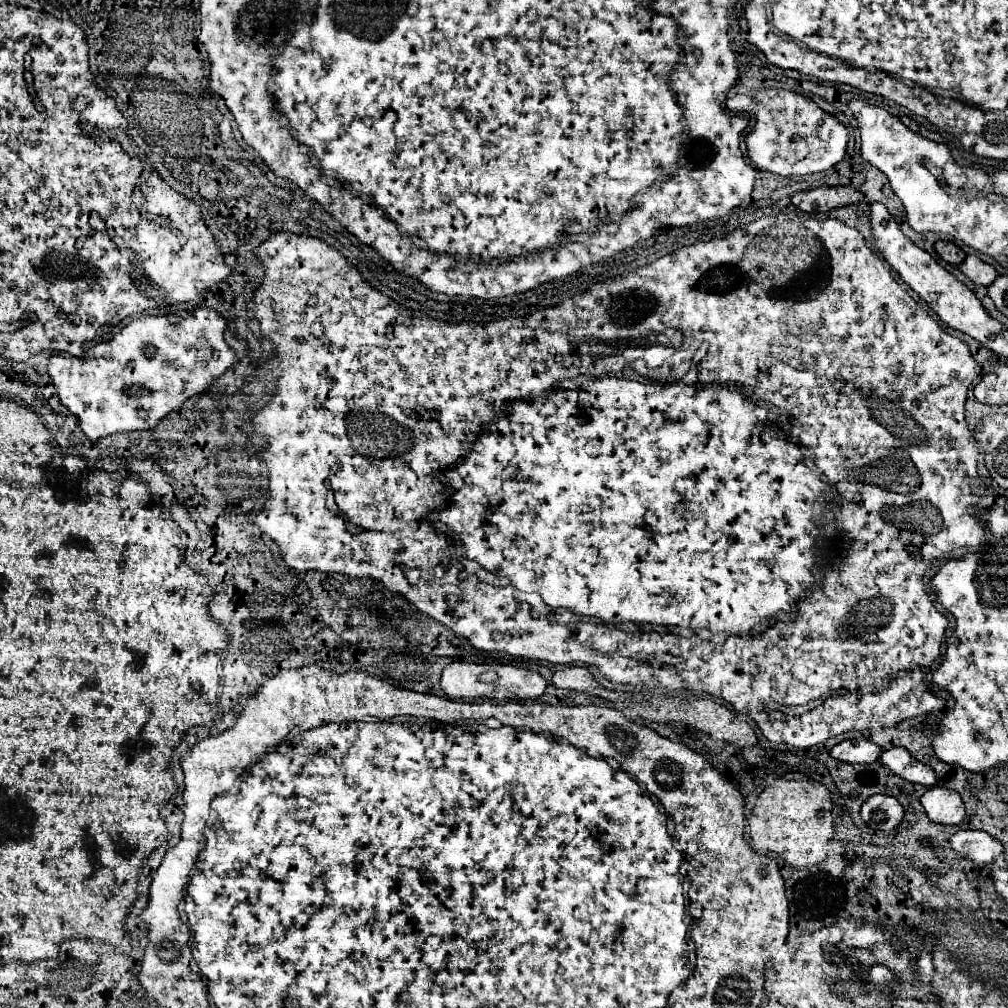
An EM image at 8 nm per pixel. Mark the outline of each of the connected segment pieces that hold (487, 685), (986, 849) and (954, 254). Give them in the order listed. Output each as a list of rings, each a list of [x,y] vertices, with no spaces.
[[[455,661],[449,665],[449,669],[443,669],[443,691],[451,699],[497,699],[497,701],[531,701],[537,699],[545,693],[547,681],[525,667],[515,667],[515,665],[475,665],[475,663],[463,663]]]
[[[957,831],[949,839],[949,843],[957,855],[973,861],[975,865],[1007,867],[1001,841],[997,841],[985,831]]]
[[[937,241],[935,243],[935,251],[937,251],[937,255],[943,259],[943,261],[947,261],[947,263],[951,263],[951,265],[961,265],[963,261],[965,261],[965,251],[963,249],[959,249],[955,243],[951,243],[951,241]]]

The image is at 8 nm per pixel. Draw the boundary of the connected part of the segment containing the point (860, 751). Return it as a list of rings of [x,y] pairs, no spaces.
[[[847,739],[835,745],[829,753],[831,757],[845,761],[845,763],[875,763],[881,759],[881,747],[875,743],[869,743],[869,739]]]

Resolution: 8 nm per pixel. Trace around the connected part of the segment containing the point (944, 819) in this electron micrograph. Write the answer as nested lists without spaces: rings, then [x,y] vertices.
[[[933,787],[921,797],[921,805],[933,823],[961,825],[965,819],[965,805],[957,791]]]

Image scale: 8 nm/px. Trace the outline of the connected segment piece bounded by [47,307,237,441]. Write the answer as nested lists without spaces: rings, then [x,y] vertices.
[[[197,307],[179,317],[141,317],[125,325],[111,341],[97,343],[89,351],[89,359],[53,355],[49,359],[49,375],[61,397],[61,403],[77,415],[79,427],[91,441],[127,431],[151,431],[165,415],[179,409],[189,397],[209,389],[227,369],[237,363],[233,349],[223,339],[225,319],[207,307]]]

